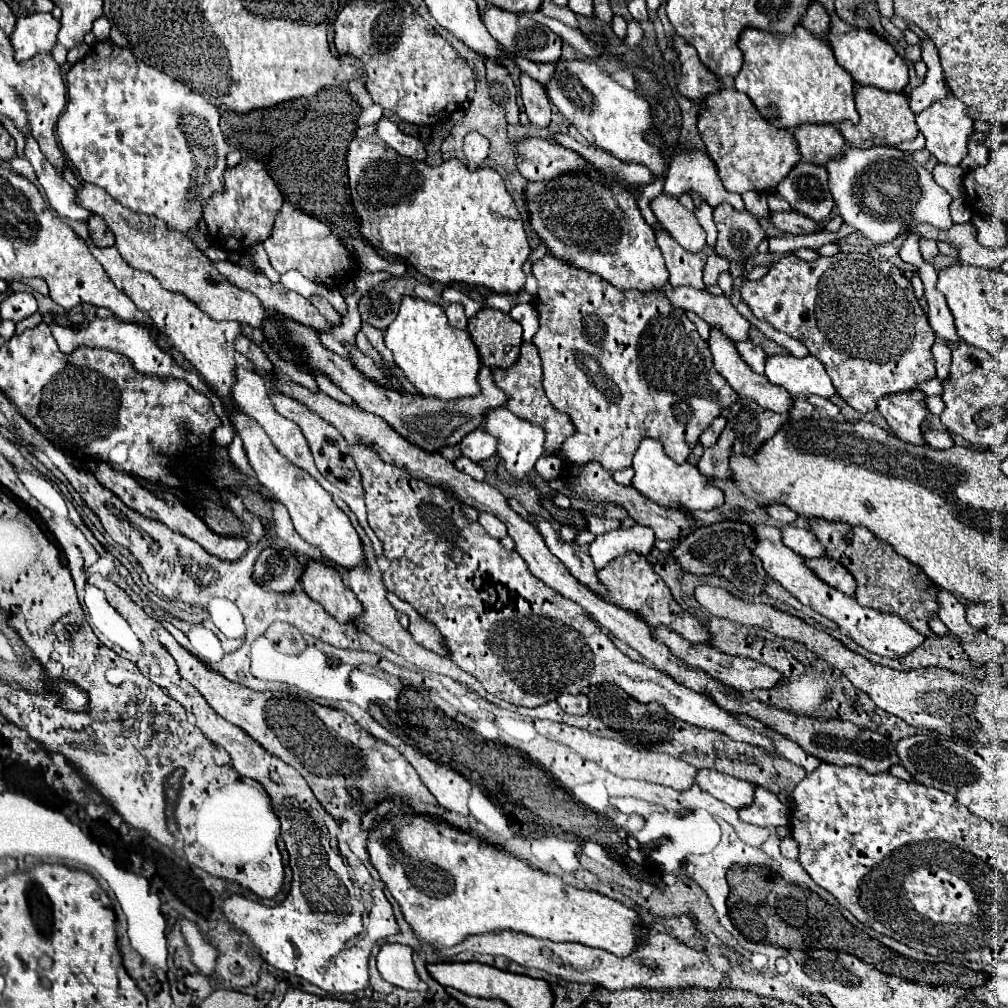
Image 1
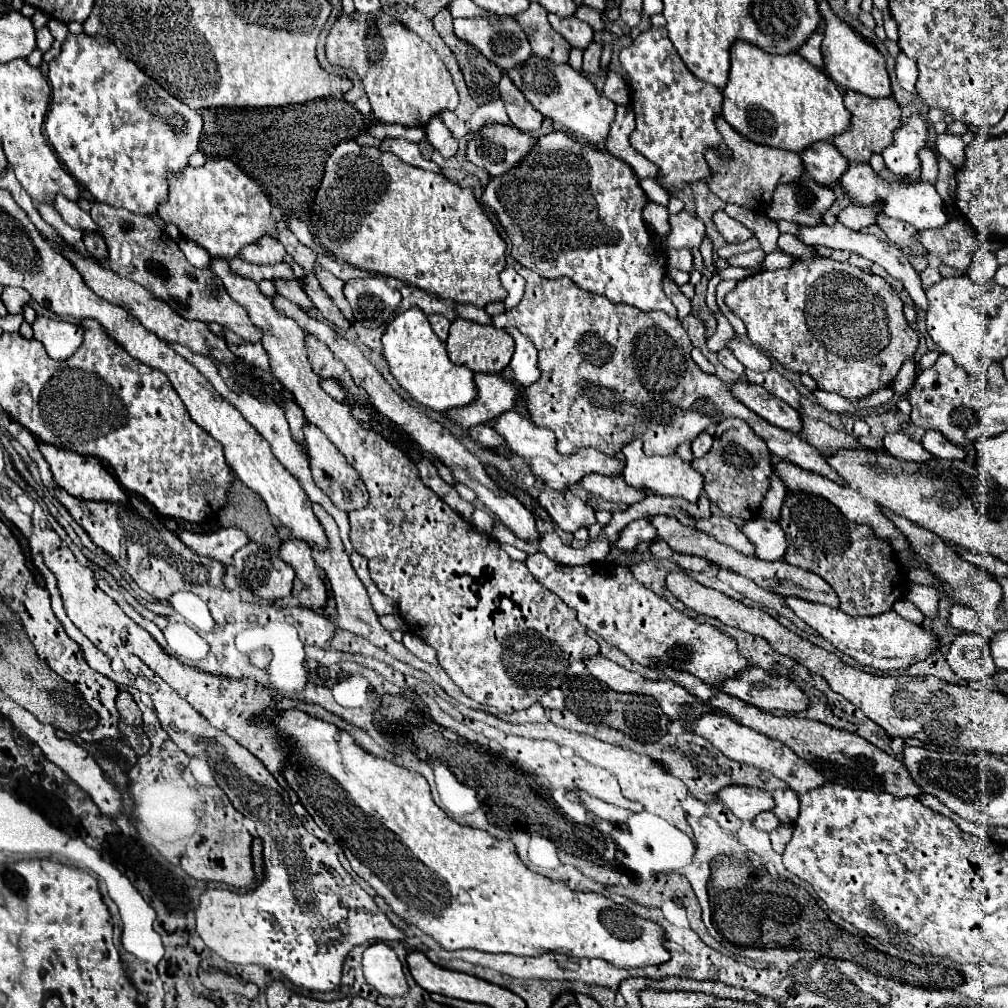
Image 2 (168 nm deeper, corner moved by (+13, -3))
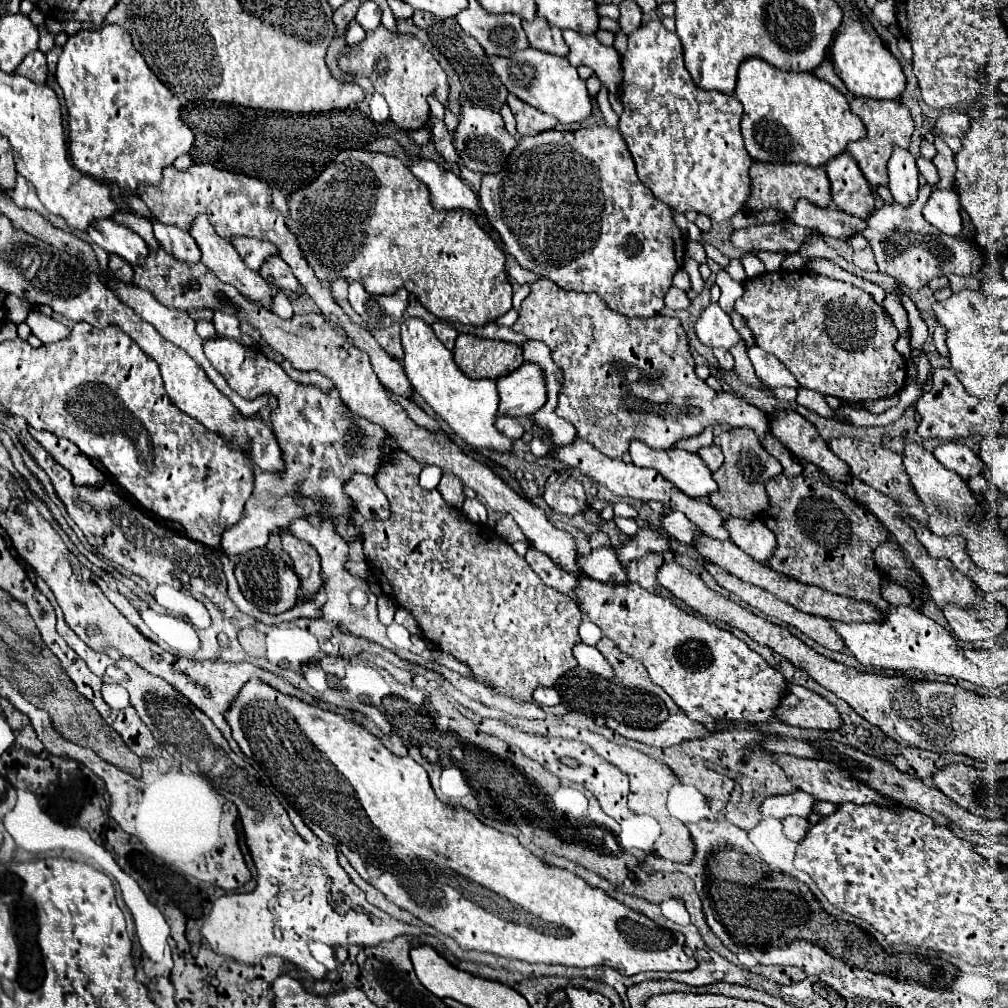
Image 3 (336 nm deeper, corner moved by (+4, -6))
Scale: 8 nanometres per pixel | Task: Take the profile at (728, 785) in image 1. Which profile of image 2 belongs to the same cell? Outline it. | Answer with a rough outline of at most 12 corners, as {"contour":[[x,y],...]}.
{"contour":[[735,785],[719,799],[737,819],[773,811],[773,793]]}

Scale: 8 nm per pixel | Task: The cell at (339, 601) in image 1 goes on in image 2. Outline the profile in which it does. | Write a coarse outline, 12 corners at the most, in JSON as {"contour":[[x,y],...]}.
{"contour":[[307,541],[281,543],[281,559],[293,567],[293,597],[301,607],[327,601]]}

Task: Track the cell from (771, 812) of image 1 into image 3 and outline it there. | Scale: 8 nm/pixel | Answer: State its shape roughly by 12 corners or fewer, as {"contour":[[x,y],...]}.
{"contour":[[784,818],[784,834],[800,842],[806,836],[806,818]]}

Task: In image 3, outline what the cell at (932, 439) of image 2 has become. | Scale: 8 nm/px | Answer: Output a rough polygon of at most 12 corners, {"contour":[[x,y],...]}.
{"contour":[[960,442],[936,446],[934,456],[962,480],[982,472],[982,460]]}

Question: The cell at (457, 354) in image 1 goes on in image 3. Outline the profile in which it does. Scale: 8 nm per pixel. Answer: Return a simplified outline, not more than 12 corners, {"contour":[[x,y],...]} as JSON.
{"contour":[[422,318],[402,322],[404,370],[474,448],[510,452],[496,382],[468,378]]}

